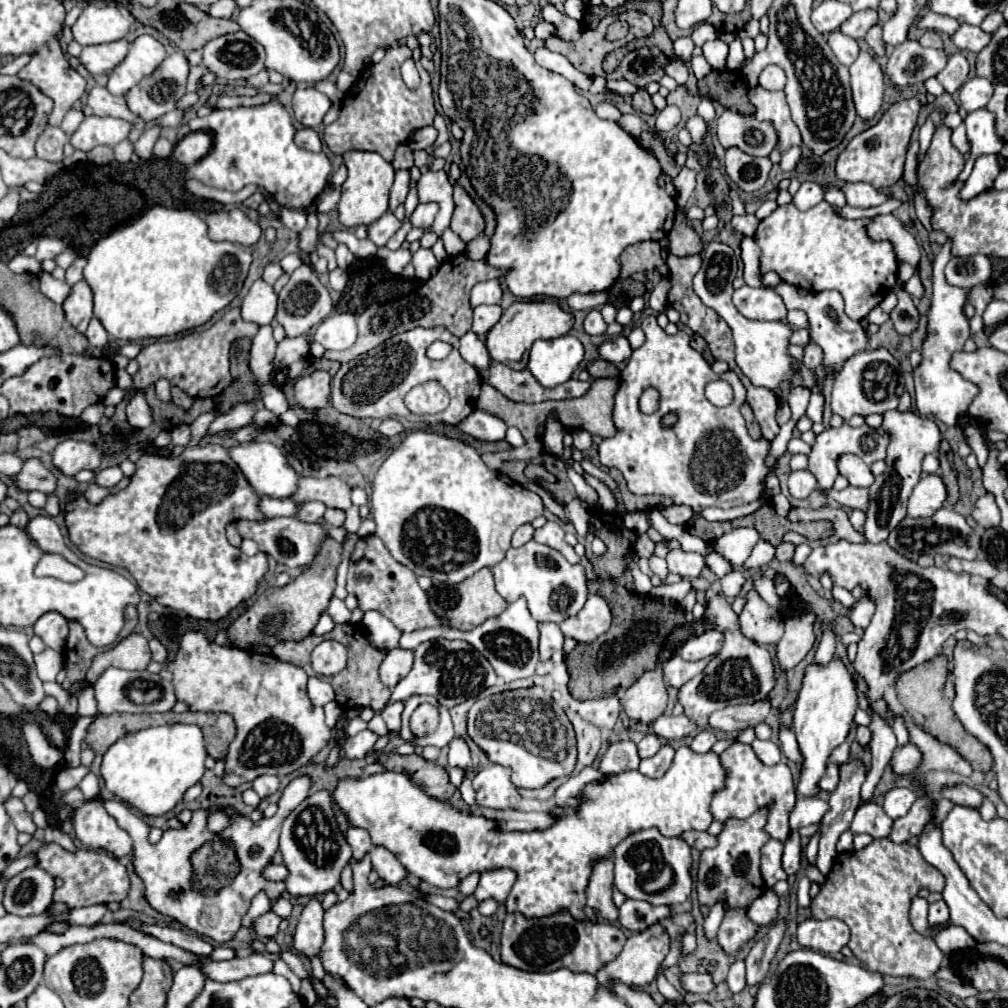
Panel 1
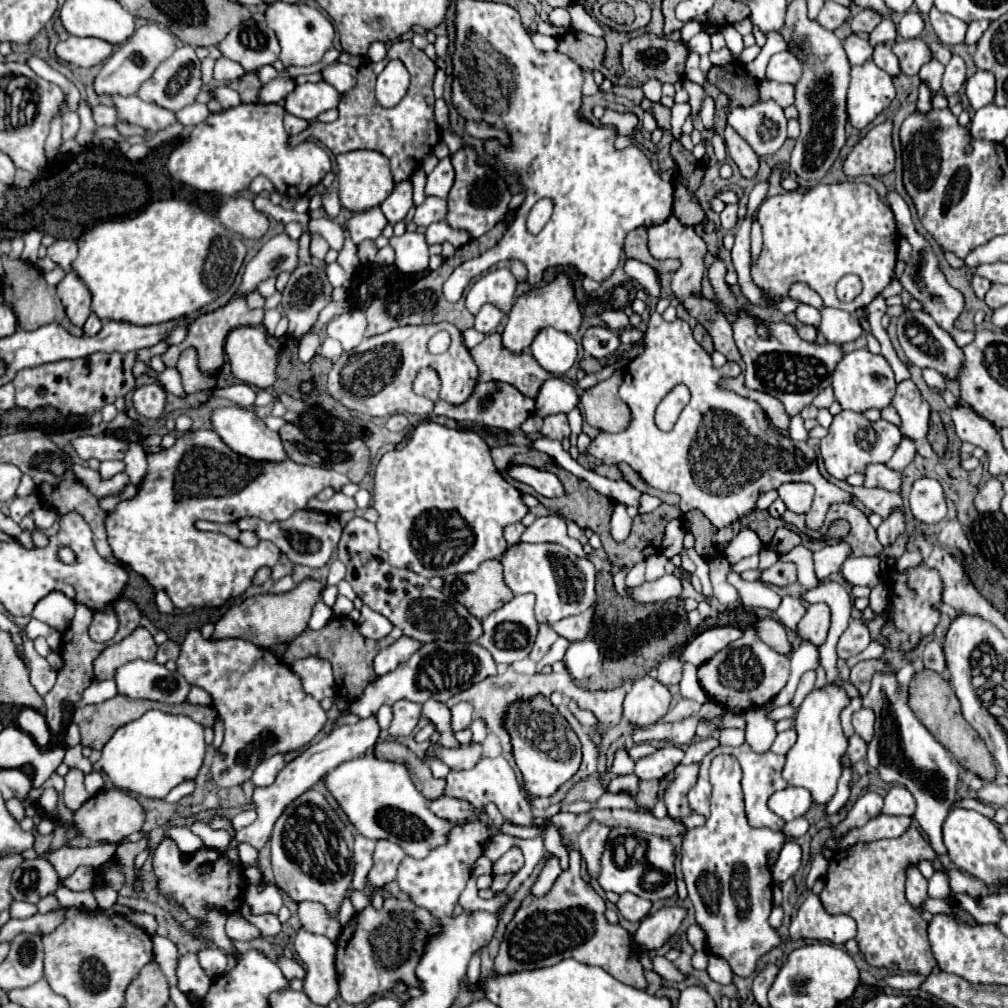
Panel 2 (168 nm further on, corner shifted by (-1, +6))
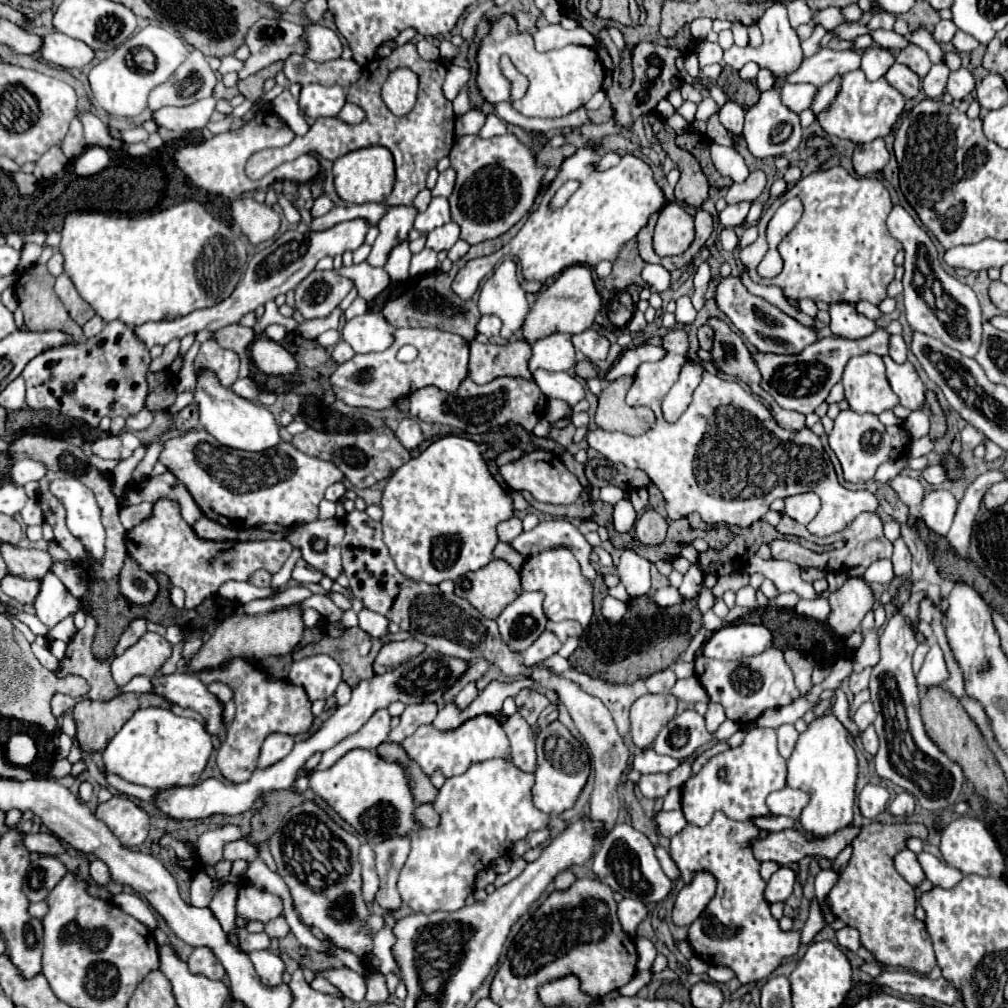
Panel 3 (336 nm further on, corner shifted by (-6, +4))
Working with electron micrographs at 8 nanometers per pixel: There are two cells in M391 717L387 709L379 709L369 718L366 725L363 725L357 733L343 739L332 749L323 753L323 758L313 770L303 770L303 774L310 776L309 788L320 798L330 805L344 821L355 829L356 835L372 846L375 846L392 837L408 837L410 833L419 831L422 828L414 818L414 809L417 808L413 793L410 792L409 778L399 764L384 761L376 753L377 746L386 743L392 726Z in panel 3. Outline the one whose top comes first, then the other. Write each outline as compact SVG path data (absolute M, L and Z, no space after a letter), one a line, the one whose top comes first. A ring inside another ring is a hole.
M379 709L357 733L346 737L346 739L337 743L332 749L322 752L323 758L321 758L320 763L313 770L307 770L305 767L303 774L312 776L314 771L329 769L329 766L335 765L343 755L346 755L352 749L376 750L377 746L388 741L389 733L392 729L390 724L391 717L387 709Z
M349 750L329 769L314 771L309 788L347 821L363 842L372 846L392 837L408 837L422 828L414 818L417 804L404 769L399 764L384 761L376 750Z

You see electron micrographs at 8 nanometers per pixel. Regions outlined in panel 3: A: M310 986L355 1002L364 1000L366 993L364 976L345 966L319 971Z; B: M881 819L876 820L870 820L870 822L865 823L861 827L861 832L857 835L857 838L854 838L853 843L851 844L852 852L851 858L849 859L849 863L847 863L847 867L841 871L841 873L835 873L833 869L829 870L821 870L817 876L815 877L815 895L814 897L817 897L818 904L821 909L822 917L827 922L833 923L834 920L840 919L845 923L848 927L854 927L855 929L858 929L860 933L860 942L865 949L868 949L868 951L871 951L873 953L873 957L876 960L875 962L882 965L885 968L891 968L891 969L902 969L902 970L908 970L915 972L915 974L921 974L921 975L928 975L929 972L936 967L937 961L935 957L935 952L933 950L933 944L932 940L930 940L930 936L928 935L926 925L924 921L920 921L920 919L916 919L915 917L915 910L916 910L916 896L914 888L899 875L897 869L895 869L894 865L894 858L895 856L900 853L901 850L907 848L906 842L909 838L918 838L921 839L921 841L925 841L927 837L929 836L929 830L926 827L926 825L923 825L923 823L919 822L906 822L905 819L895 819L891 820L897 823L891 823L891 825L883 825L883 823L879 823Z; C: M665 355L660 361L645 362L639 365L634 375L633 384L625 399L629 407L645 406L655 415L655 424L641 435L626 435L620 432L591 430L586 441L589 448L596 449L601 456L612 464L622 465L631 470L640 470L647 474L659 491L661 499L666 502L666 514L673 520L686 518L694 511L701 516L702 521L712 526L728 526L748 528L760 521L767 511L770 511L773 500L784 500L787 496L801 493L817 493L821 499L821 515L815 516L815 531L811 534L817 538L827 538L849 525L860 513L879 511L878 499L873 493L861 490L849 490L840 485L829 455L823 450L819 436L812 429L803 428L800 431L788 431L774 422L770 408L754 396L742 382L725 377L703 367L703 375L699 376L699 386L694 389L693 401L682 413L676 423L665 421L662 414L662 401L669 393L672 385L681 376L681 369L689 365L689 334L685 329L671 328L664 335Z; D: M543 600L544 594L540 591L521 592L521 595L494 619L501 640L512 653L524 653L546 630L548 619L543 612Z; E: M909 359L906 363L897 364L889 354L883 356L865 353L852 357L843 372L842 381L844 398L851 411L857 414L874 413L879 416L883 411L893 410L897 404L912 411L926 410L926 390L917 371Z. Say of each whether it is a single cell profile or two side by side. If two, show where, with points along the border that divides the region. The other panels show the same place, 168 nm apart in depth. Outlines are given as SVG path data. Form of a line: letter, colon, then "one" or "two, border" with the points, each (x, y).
A: two, border (316, 976), (323, 977), (344, 997)
B: two, border (838, 873), (835, 884), (825, 897), (827, 909), (836, 917)
C: one
D: one
E: two, border (882, 356), (886, 379), (900, 403)

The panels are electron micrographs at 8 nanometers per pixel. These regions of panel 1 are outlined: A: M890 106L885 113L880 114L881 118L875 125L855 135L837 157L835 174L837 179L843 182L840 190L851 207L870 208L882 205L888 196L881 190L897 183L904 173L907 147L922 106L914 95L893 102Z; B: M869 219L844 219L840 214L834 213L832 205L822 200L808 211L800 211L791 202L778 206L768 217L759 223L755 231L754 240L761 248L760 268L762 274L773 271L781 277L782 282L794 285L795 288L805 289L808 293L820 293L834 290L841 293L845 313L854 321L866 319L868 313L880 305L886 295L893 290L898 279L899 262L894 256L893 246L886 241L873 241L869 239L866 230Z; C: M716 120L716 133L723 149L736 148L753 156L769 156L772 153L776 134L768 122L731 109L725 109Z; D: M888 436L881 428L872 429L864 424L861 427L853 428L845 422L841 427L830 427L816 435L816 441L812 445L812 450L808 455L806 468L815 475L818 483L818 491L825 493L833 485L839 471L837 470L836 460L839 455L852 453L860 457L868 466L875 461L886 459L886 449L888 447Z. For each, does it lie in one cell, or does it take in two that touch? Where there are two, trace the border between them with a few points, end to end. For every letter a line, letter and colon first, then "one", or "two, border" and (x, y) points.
A: two, border (843, 182), (864, 181), (880, 190)
B: one
C: one
D: one

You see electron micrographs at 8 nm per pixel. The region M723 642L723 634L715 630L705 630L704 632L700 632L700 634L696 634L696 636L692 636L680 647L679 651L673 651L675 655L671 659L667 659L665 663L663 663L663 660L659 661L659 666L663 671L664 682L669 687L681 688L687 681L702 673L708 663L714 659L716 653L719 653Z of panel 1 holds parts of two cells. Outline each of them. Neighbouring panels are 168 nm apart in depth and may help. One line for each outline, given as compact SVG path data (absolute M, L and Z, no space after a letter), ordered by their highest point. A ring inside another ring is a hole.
M705 630L692 636L679 649L682 659L699 661L705 657L716 655L721 650L724 642L723 634L715 630Z
M673 651L673 654L675 655L673 655L671 659L667 659L665 663L663 663L663 660L659 661L659 666L663 671L664 682L666 682L667 686L675 687L676 689L681 688L687 681L702 673L703 669L705 669L708 663L716 656L712 655L692 662L682 659L679 651Z

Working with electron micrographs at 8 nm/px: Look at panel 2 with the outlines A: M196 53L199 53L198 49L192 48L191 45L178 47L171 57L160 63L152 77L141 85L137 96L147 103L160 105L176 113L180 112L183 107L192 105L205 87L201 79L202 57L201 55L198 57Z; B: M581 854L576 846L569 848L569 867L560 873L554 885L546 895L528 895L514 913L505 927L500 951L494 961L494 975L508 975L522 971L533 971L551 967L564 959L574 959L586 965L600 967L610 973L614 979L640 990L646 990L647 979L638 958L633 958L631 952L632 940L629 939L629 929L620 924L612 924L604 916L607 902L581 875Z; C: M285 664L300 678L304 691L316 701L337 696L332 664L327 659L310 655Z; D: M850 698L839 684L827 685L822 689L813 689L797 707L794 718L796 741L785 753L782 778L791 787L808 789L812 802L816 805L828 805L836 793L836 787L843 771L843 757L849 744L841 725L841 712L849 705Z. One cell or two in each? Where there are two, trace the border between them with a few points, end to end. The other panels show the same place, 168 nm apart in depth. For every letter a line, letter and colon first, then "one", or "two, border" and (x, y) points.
A: one
B: one
C: one
D: one

